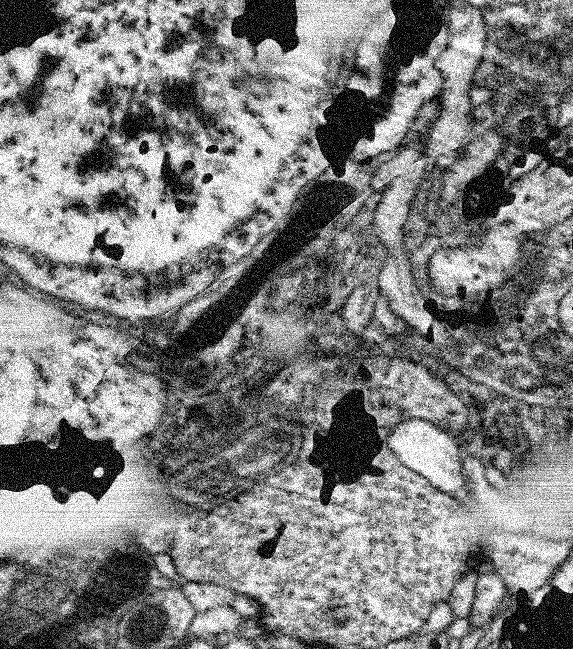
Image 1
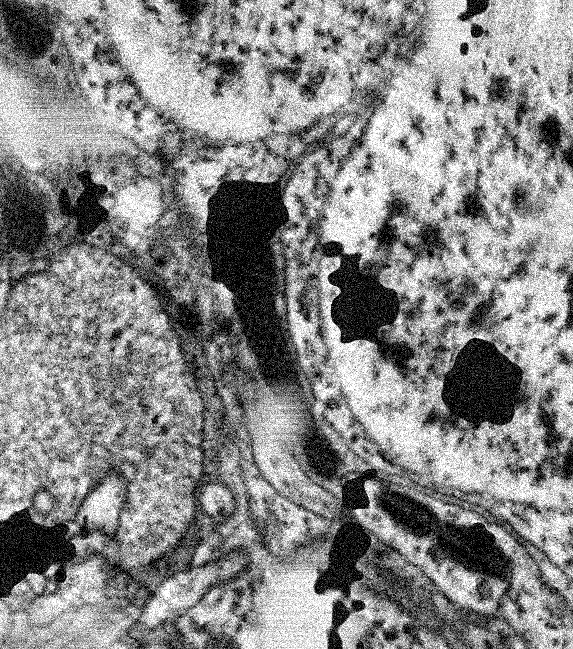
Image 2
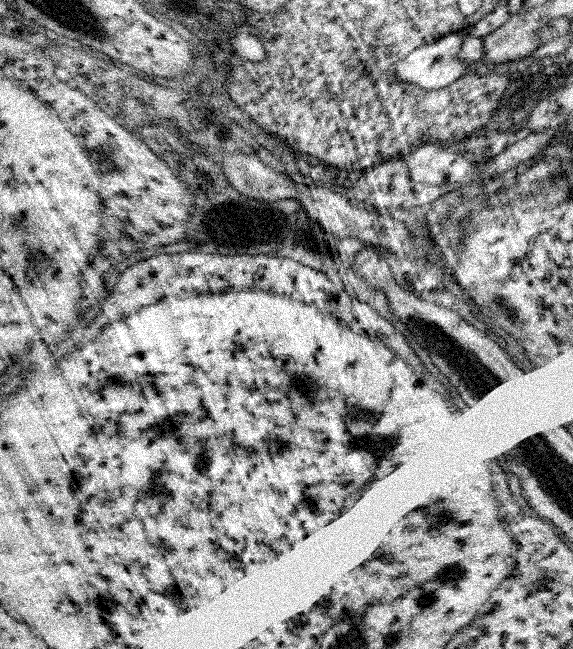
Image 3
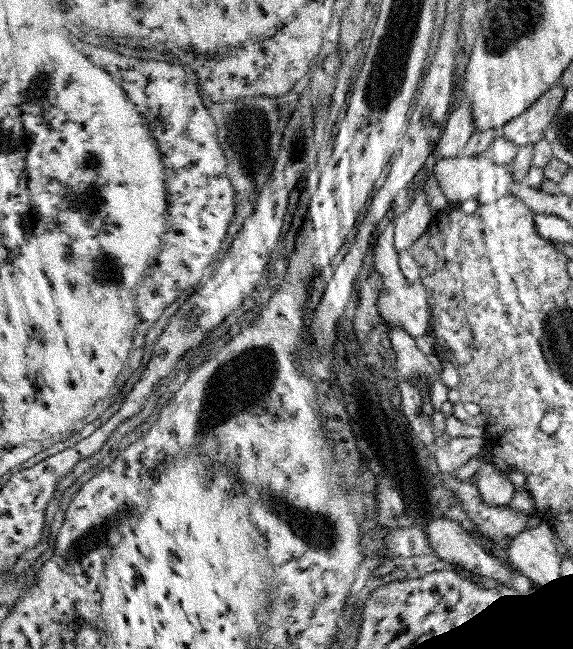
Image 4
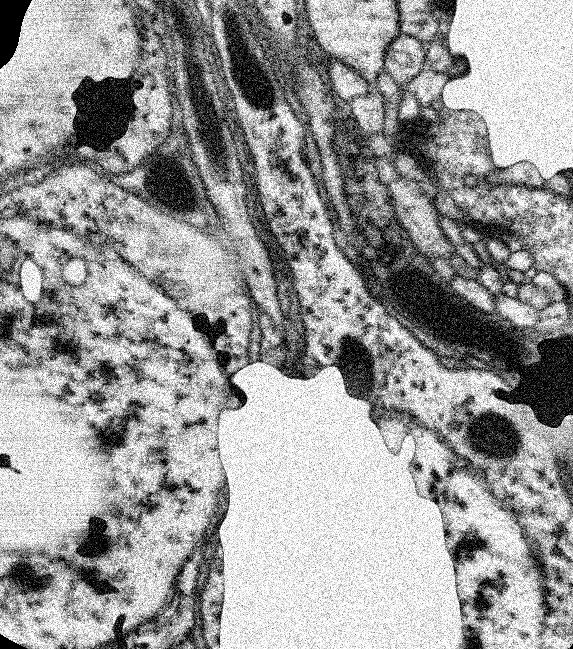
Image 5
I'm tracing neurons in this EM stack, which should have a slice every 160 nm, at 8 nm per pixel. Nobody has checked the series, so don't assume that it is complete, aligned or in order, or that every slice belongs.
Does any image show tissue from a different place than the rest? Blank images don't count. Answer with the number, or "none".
none

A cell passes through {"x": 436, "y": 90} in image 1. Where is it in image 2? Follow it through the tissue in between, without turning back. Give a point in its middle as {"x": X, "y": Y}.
{"x": 476, "y": 565}

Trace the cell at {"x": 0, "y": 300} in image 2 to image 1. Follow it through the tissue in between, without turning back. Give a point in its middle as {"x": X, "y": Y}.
{"x": 204, "y": 596}

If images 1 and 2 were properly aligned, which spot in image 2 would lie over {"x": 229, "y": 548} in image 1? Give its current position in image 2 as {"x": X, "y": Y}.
{"x": 24, "y": 334}

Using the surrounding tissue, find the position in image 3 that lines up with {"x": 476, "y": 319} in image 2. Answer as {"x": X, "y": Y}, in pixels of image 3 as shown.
{"x": 273, "y": 443}

